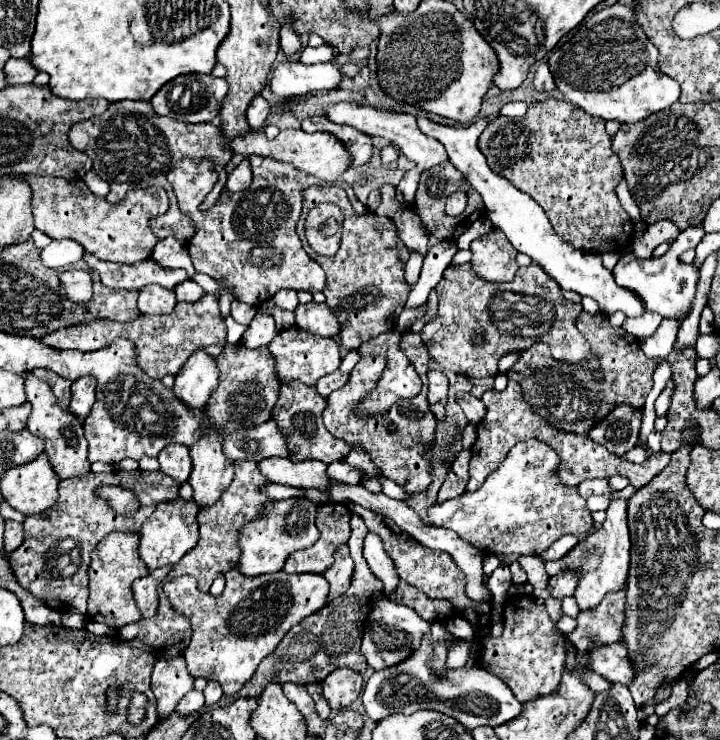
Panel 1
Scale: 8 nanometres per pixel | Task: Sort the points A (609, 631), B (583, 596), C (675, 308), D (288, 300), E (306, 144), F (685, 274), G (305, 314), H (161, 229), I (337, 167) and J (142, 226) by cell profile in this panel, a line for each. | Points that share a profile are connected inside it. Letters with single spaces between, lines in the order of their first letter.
A
B
C F
D
E I
G
H
J

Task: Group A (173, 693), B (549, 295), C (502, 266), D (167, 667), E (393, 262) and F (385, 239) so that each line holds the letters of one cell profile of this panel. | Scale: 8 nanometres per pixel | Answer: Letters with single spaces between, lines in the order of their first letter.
A D
B
C
E F

